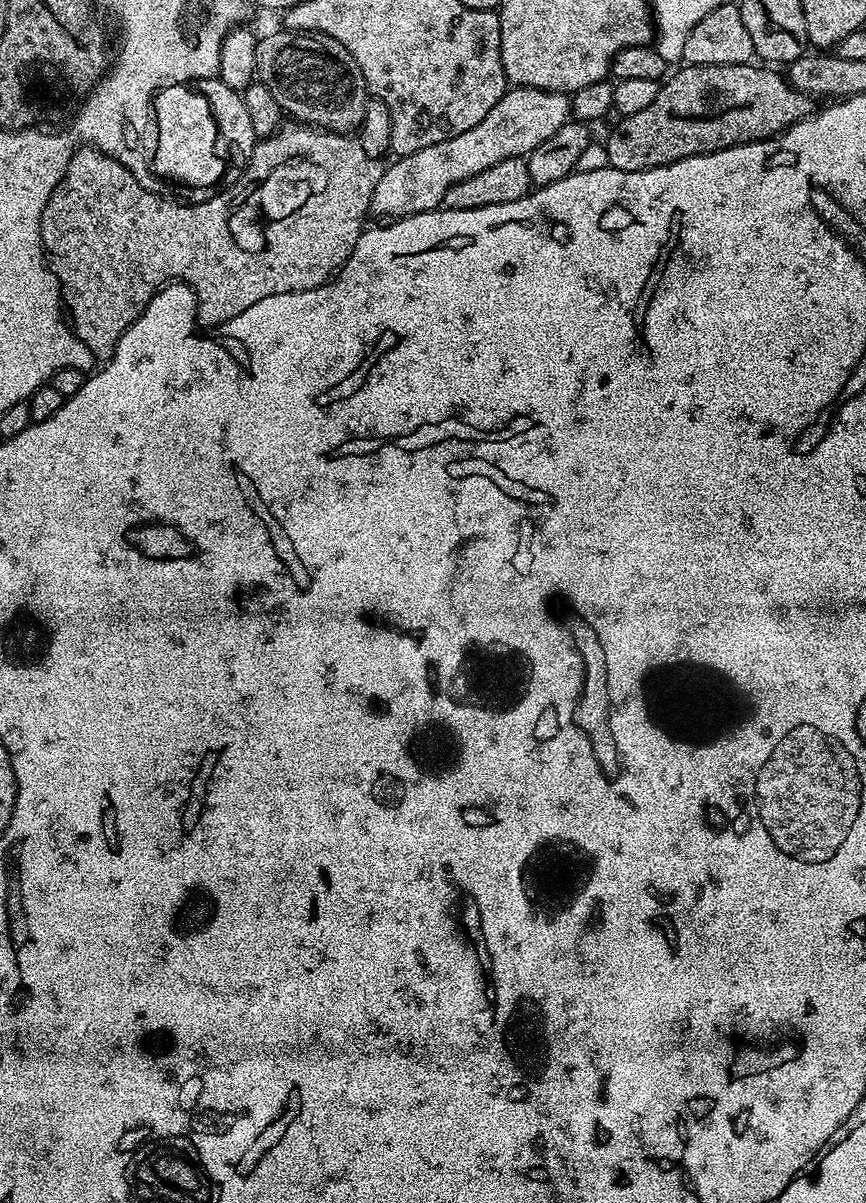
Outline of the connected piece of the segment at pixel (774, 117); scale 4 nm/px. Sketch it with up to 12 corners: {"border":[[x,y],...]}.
{"border":[[755,63],[677,67],[604,144],[637,172],[769,140],[813,97]]}

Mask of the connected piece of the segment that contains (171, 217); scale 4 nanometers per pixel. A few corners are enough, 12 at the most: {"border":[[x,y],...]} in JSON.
{"border":[[284,122],[201,204],[77,147],[40,223],[107,362],[169,282],[211,326],[343,268],[385,165]]}

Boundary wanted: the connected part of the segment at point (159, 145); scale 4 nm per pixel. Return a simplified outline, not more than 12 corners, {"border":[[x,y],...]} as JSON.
{"border":[[153,97],[152,169],[192,188],[223,176],[206,98]]}

